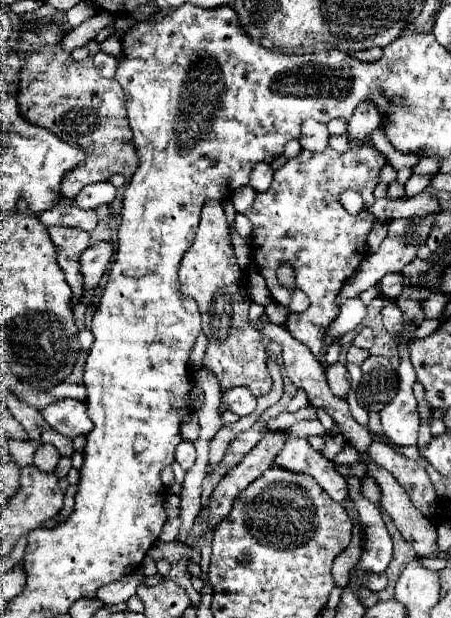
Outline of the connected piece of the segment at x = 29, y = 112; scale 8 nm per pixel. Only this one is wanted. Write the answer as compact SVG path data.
M42 49L30 55L26 65L20 73L20 89L18 89L18 107L20 113L28 121L38 121L38 125L50 129L54 135L58 135L62 141L76 145L84 151L86 159L82 165L78 165L74 171L66 173L62 179L62 193L70 199L74 199L82 187L98 181L108 181L112 175L122 173L124 177L132 177L134 169L138 167L138 153L132 141L130 125L126 125L126 99L122 93L122 87L118 81L102 79L92 63L92 59L74 61L70 53L58 51L58 49Z

